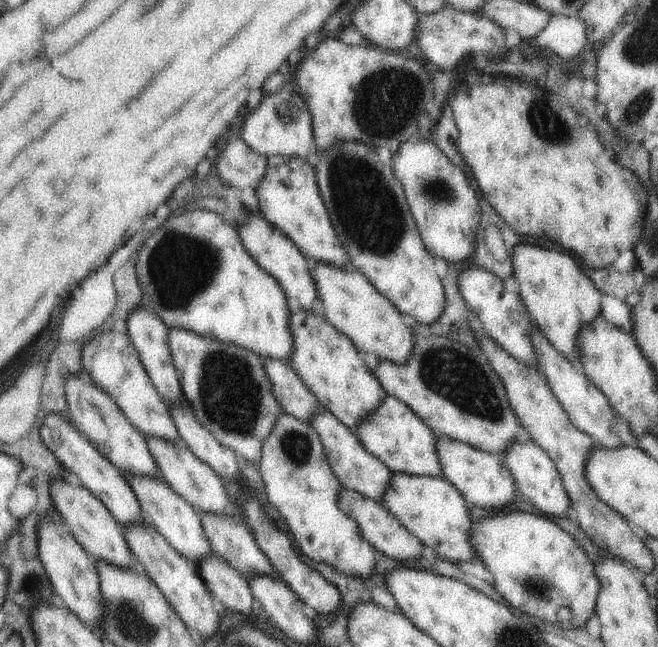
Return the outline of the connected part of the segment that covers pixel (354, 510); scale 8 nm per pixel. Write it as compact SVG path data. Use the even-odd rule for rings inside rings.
M342 486L340 496L338 496L338 508L356 520L360 534L373 546L377 553L390 556L396 562L406 562L406 560L418 560L422 552L422 542L416 538L409 530L400 524L398 518L393 517L389 510L382 506L381 502L370 500L358 492L352 492Z

